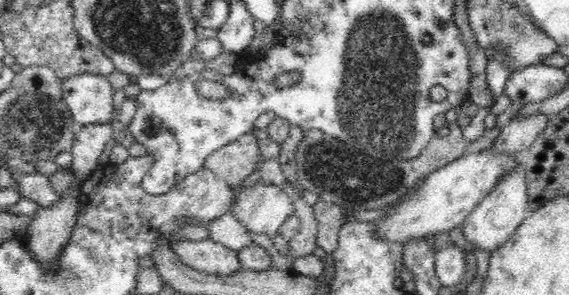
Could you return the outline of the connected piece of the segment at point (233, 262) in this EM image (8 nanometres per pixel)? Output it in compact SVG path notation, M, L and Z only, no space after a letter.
M210 239L170 243L171 250L178 256L181 263L196 271L229 276L242 269L237 250L228 249Z

